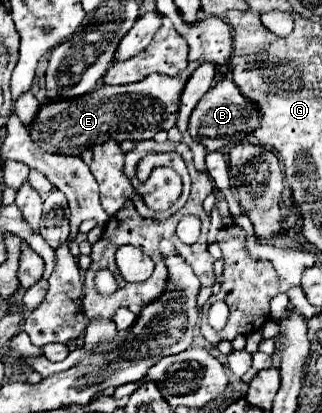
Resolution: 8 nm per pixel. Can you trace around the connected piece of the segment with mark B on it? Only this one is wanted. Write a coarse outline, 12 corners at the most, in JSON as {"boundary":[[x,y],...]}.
{"boundary":[[220,75],[190,117],[190,133],[208,151],[252,135],[260,113]]}

